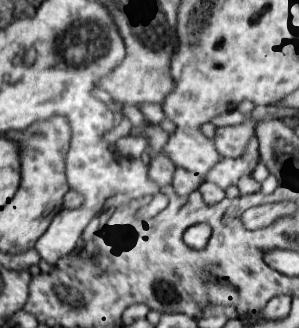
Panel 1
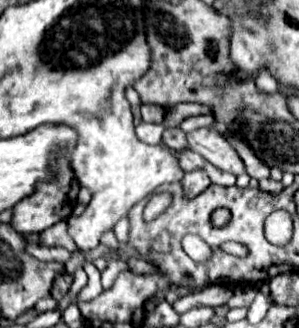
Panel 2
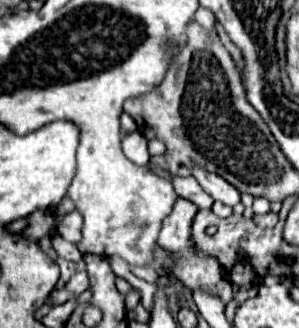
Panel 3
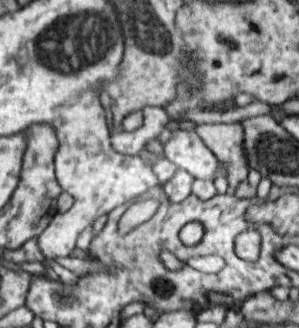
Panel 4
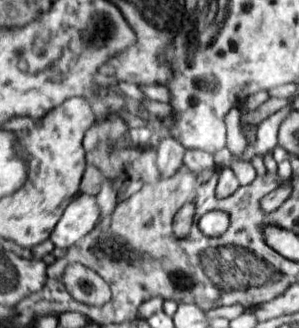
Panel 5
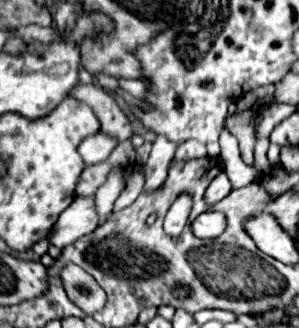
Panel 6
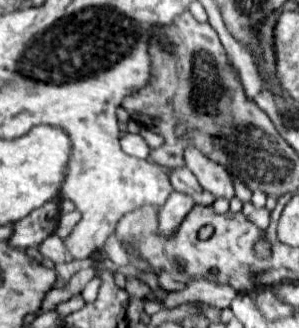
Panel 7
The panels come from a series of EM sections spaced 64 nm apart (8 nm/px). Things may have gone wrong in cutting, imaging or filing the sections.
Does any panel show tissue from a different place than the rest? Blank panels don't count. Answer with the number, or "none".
none

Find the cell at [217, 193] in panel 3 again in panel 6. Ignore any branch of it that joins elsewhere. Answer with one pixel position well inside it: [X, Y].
[257, 3]

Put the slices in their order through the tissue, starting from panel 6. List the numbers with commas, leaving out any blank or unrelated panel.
6, 5, 1, 4, 2, 7, 3

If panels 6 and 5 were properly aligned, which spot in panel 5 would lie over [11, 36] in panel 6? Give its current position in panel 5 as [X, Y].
[11, 31]

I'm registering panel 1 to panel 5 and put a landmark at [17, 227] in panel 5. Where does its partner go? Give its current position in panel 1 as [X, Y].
[0, 237]

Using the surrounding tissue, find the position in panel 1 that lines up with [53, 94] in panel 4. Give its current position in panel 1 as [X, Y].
[59, 96]

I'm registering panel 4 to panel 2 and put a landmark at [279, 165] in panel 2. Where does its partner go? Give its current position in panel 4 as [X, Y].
[257, 178]

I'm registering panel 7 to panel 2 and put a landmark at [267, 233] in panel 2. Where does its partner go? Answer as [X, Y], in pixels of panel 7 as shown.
[246, 252]

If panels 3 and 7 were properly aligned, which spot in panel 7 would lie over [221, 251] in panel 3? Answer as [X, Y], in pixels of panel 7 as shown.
[221, 252]

